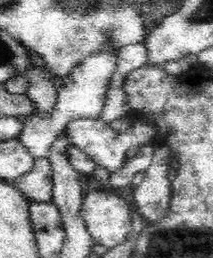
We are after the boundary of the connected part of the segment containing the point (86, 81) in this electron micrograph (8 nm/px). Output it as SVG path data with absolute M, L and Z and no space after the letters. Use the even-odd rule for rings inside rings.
M99 52L89 56L81 66L77 66L71 74L65 77L65 86L57 90L57 106L51 112L33 114L23 118L23 130L19 136L20 142L33 157L34 161L48 159L55 139L65 131L71 120L97 119L104 105L104 94L108 87L110 74L113 74L117 52Z

